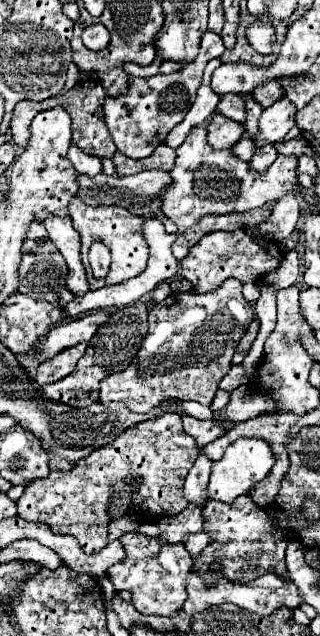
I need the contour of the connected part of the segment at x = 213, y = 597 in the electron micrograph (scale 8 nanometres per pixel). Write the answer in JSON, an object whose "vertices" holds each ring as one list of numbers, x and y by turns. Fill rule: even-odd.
{"vertices":[[191,572,189,576,187,576,187,600,185,600,185,604,183,604,183,610,187,612,187,614,195,614,195,612,201,612,201,610,205,610,205,608,211,608,211,606,217,606,217,604,225,604,225,602,231,602,231,604,235,604,235,606,239,606,239,608,245,608,245,610,249,610,249,612,255,612,255,614,259,614,259,616,271,616,273,612,277,612,279,608,291,608,291,610,295,610,295,608,299,608,301,606,301,596,299,596,299,590,295,588,295,584,291,584,291,580,283,580,283,578,279,578,279,576,275,576,275,574,267,574,267,576,261,576,261,578,257,578,253,584,247,584,247,586,243,586,243,584,235,584,235,582,229,582,227,578,219,578,219,584,215,584,213,588,205,588,205,584,203,584,203,580,195,574,195,572]]}

